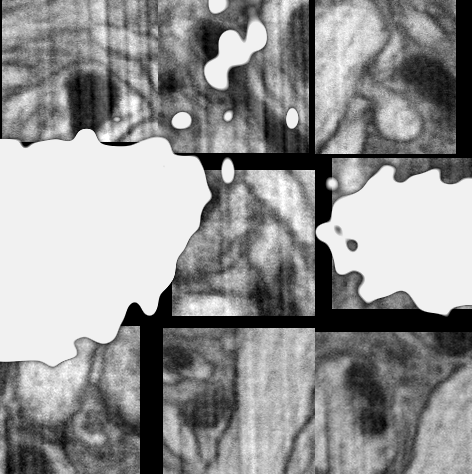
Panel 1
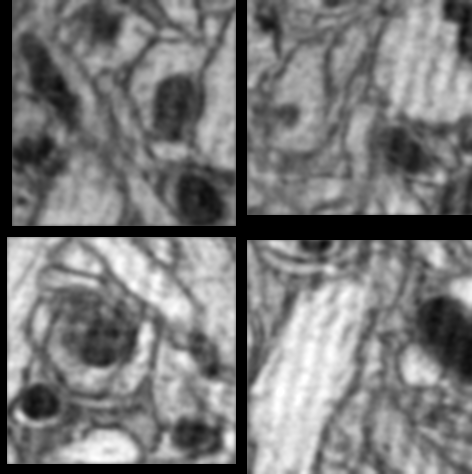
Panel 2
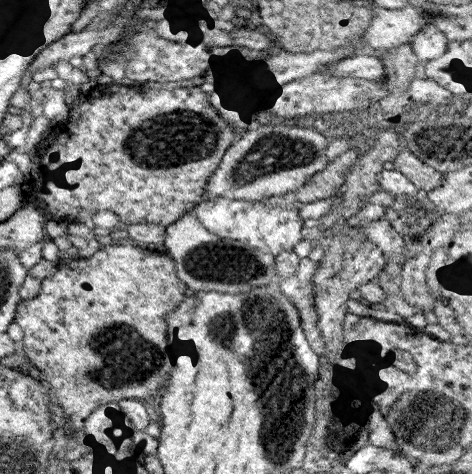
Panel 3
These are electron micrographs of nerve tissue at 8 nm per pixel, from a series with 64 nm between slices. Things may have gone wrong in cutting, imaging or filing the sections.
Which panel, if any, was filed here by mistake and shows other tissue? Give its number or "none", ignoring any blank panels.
3

